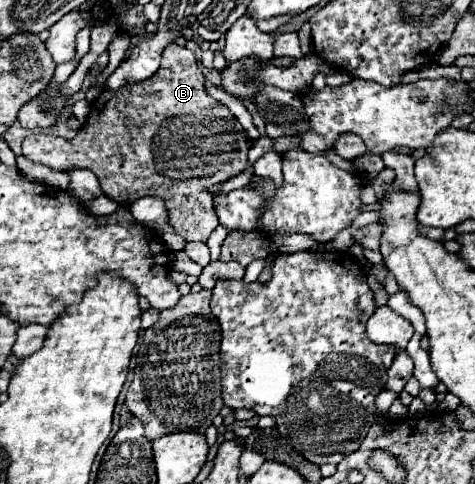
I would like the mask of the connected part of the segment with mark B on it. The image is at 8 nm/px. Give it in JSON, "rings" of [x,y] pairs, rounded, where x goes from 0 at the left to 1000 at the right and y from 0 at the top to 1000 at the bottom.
{"rings":[[[352,91],[335,145],[301,169],[267,169],[259,186],[213,186],[192,211],[183,252],[162,269],[154,289],[133,289],[103,277],[69,277],[48,289],[48,322],[95,339],[107,351],[187,347],[217,380],[221,405],[255,426],[272,426],[297,405],[335,405],[352,430],[352,459],[394,500],[436,500],[453,475],[453,430],[444,397],[457,380],[491,368],[520,347],[524,281],[482,223],[432,186],[432,157],[402,103],[373,91]]]}

